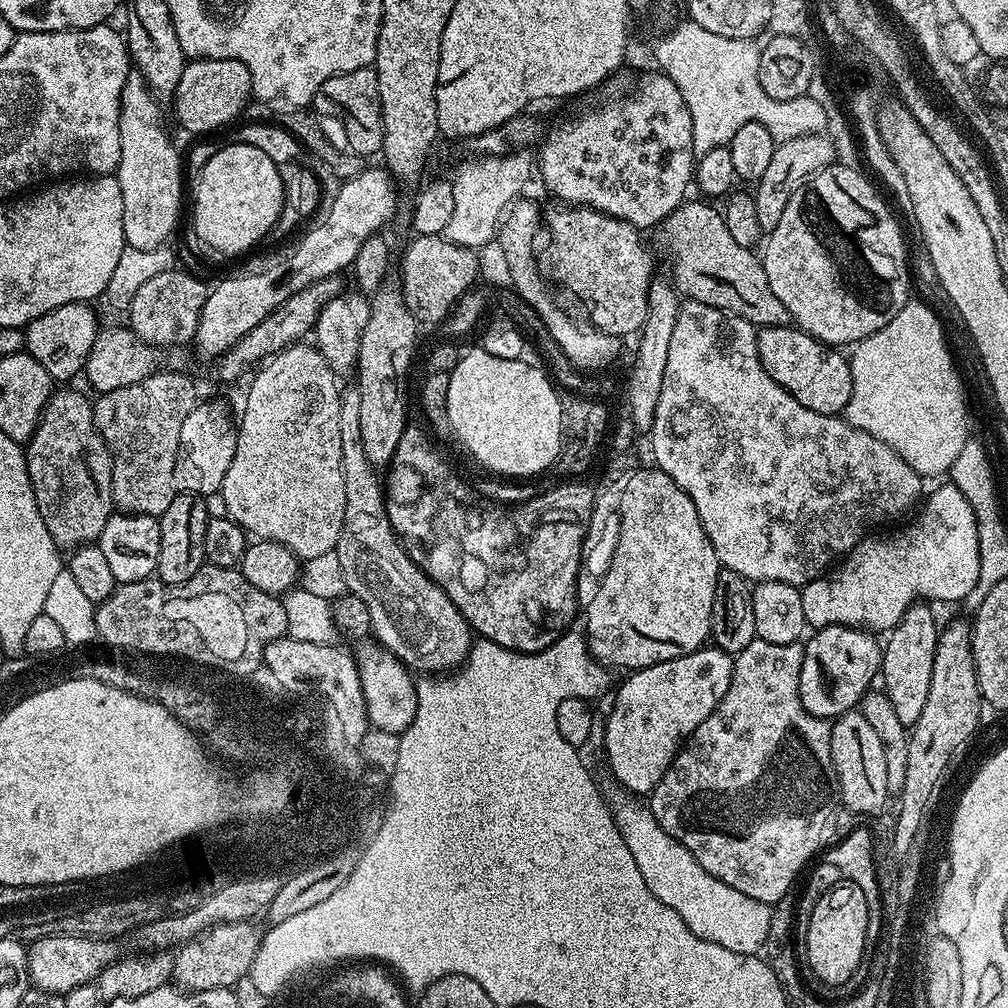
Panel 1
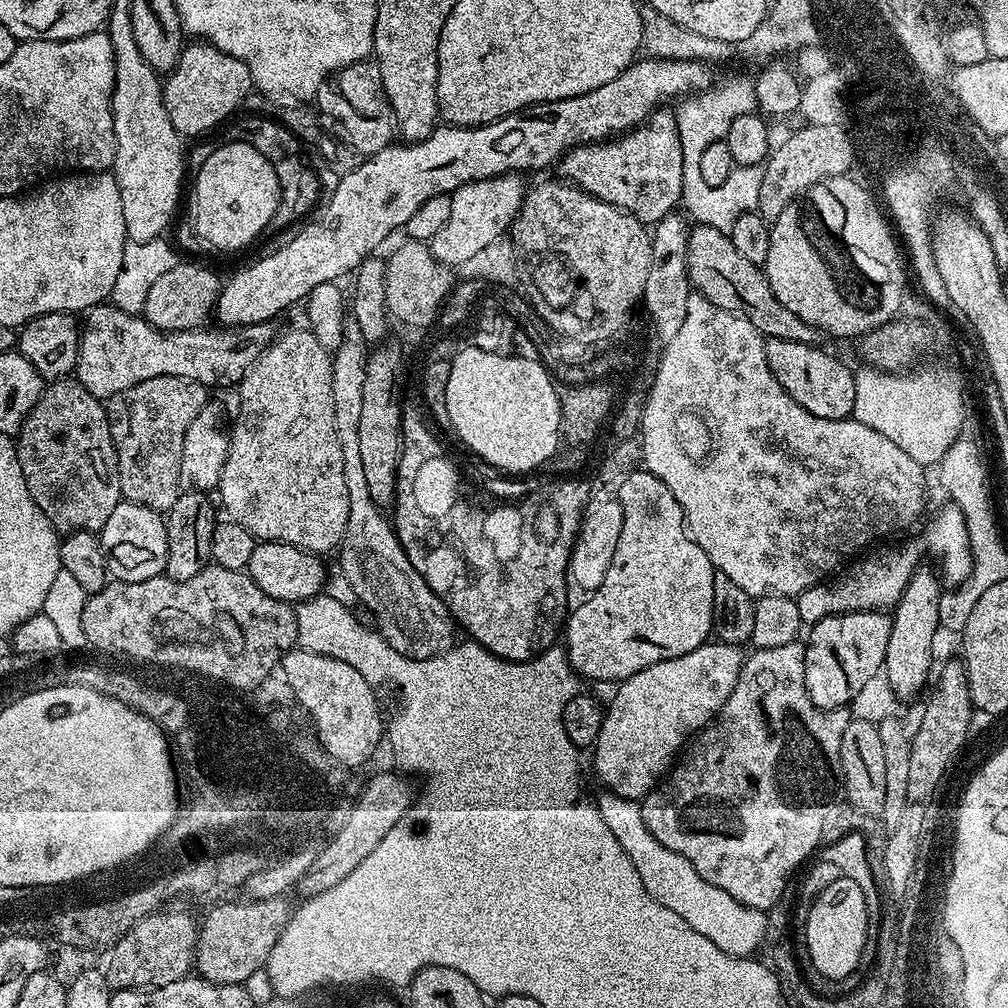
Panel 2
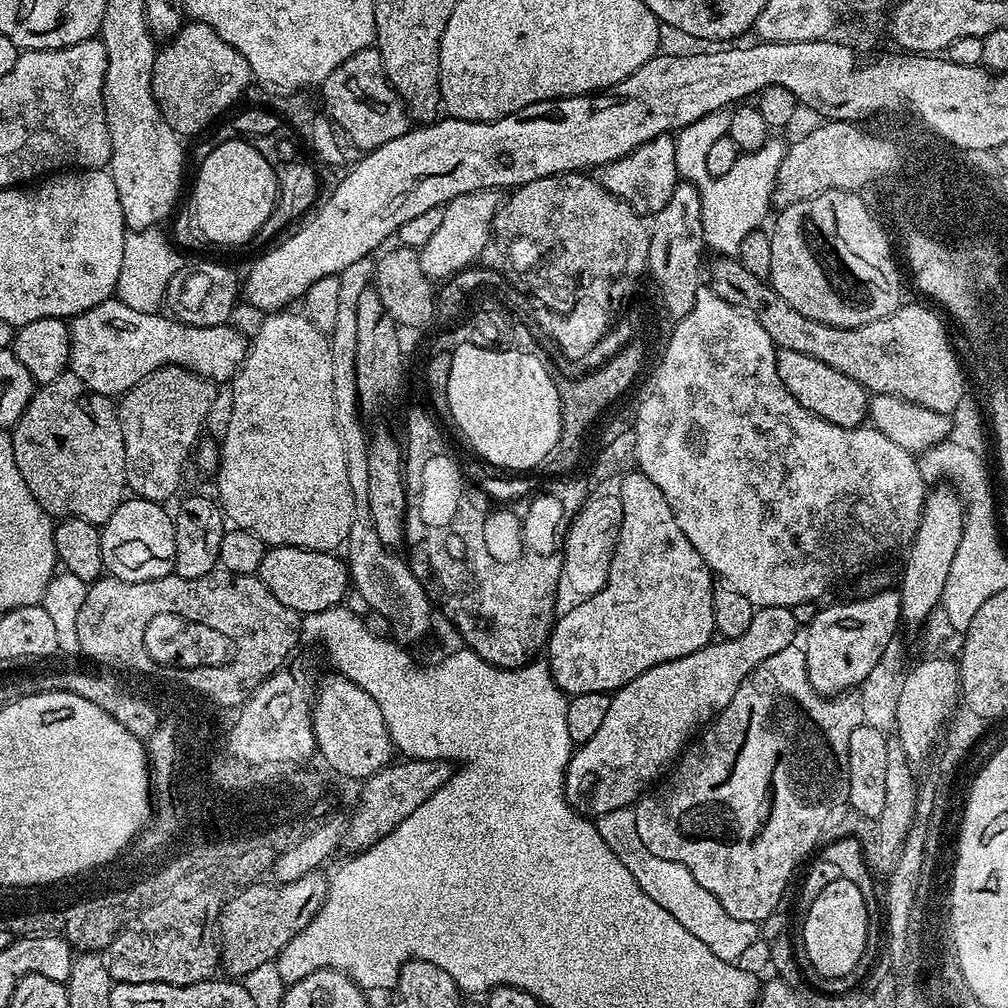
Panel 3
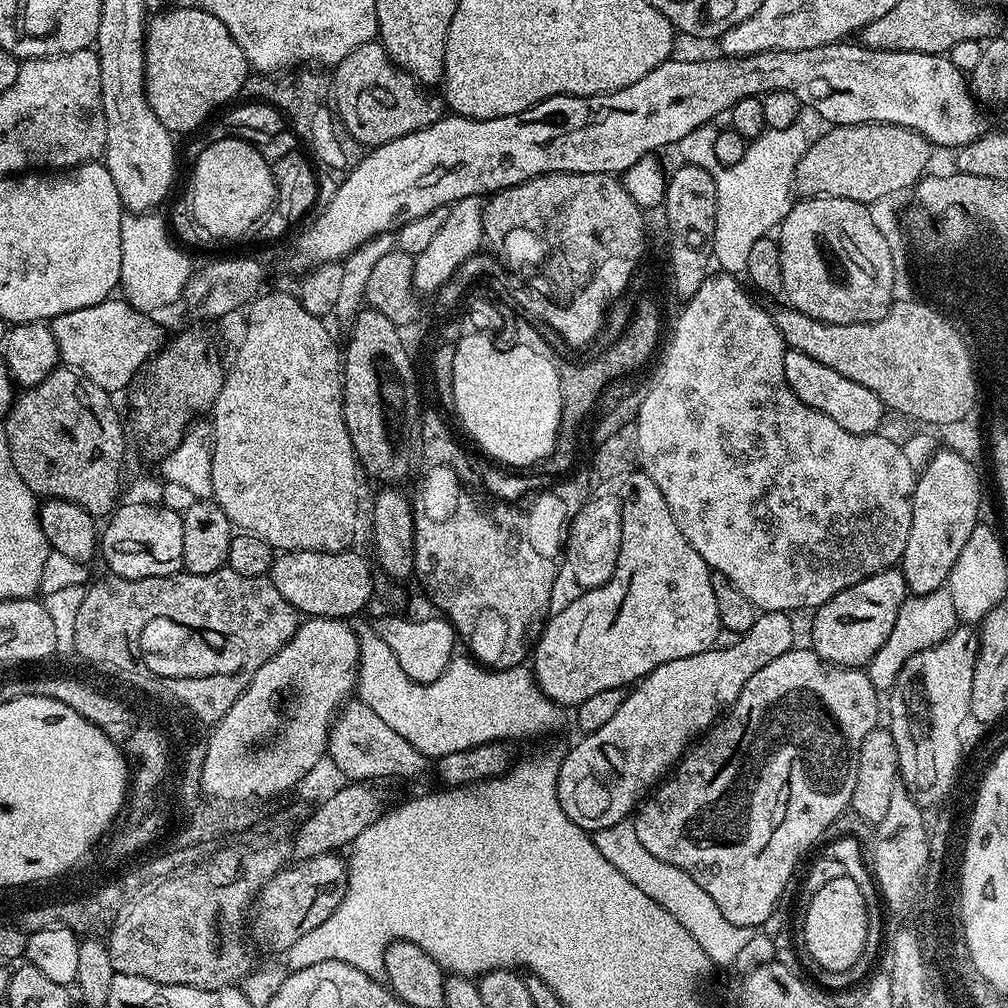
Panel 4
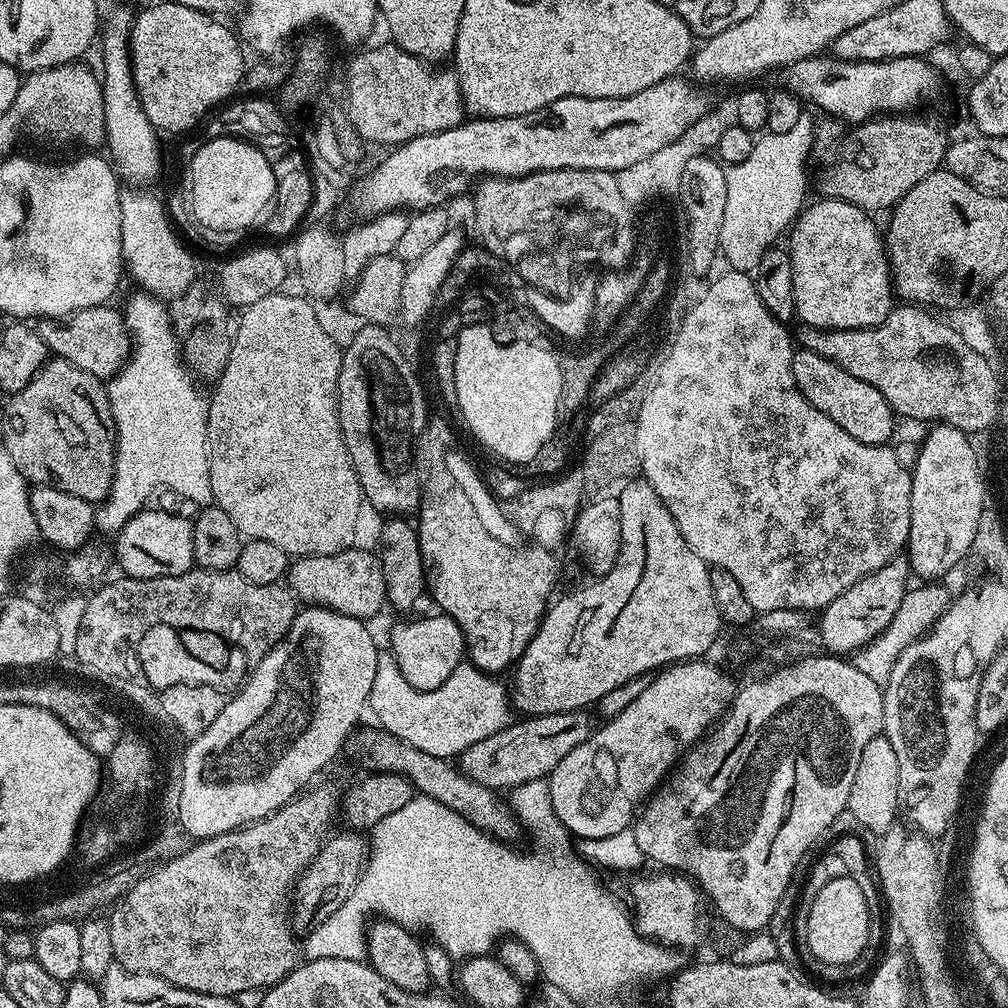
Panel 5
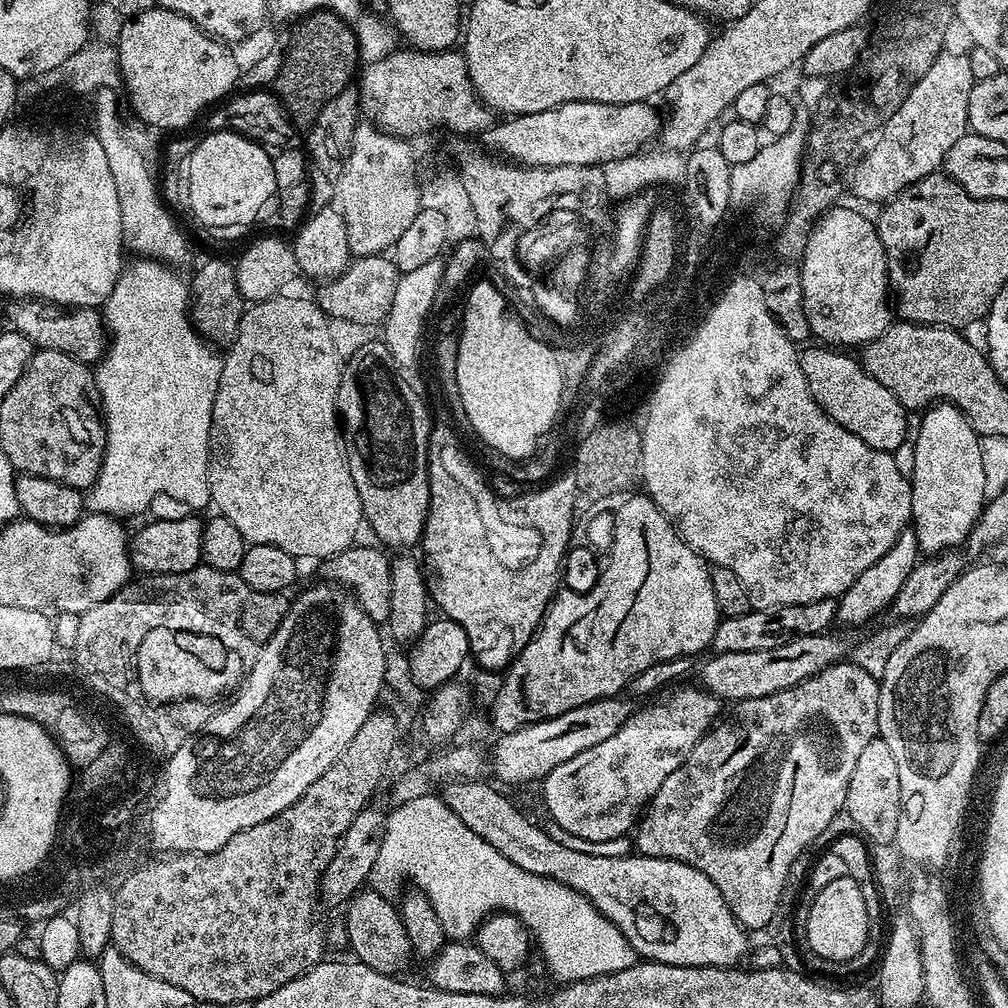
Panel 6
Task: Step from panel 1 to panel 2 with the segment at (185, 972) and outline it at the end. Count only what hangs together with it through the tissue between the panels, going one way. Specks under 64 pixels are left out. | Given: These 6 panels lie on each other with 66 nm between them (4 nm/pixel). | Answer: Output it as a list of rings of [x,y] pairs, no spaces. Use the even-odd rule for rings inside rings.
[[[283,896],[265,900],[243,899],[237,904],[221,902],[205,911],[208,913],[196,939],[194,968],[211,984],[247,985],[247,980],[267,965],[270,950],[274,950],[274,942],[278,942],[294,911],[293,905],[288,905],[289,901]]]

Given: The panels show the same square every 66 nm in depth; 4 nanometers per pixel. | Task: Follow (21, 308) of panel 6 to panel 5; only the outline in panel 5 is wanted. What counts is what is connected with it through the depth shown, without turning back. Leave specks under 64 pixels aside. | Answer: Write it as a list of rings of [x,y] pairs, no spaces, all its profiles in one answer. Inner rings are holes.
[[[99,304],[65,316],[44,318],[35,325],[35,329],[53,357],[70,362],[78,366],[78,370],[86,370],[86,374],[94,374],[99,380],[107,381],[128,361],[132,350],[132,334],[128,331],[121,309],[112,307]]]

